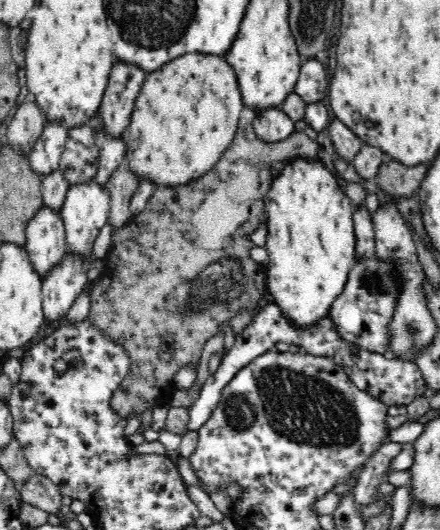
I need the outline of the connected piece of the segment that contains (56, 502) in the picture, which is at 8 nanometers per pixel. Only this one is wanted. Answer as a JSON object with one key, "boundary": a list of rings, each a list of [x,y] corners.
{"boundary":[[[33,475],[31,483],[20,489],[20,497],[22,502],[36,506],[48,514],[57,514],[62,507],[61,500],[64,495],[60,487],[50,480]]]}

